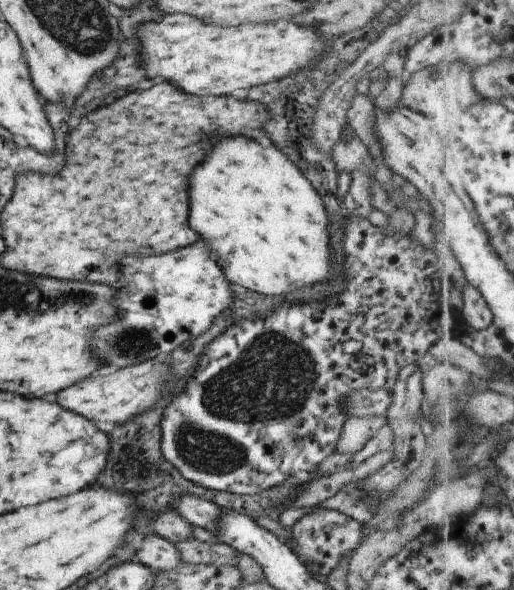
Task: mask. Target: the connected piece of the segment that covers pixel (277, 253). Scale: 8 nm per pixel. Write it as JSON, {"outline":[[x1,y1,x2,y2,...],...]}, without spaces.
{"outline":[[234,137,234,139,220,139,214,145,212,155,208,155,204,159,204,163,200,163,196,167,196,171,190,177,190,227,200,233,202,241,200,245,206,245,210,251,210,257,218,261,220,269,224,271,224,277,228,279,232,286,240,286,256,293,264,295,276,295,276,297,284,297,290,293,296,293,304,287,316,285,316,283,328,283,334,277,334,263,332,263,332,255,330,255,330,235,328,234,328,213,324,201,318,195,317,189,310,185,310,181,306,179,305,174,300,173,300,169,288,161,286,155,282,155,274,145,272,147,262,147,256,141,244,139,244,137]]}

